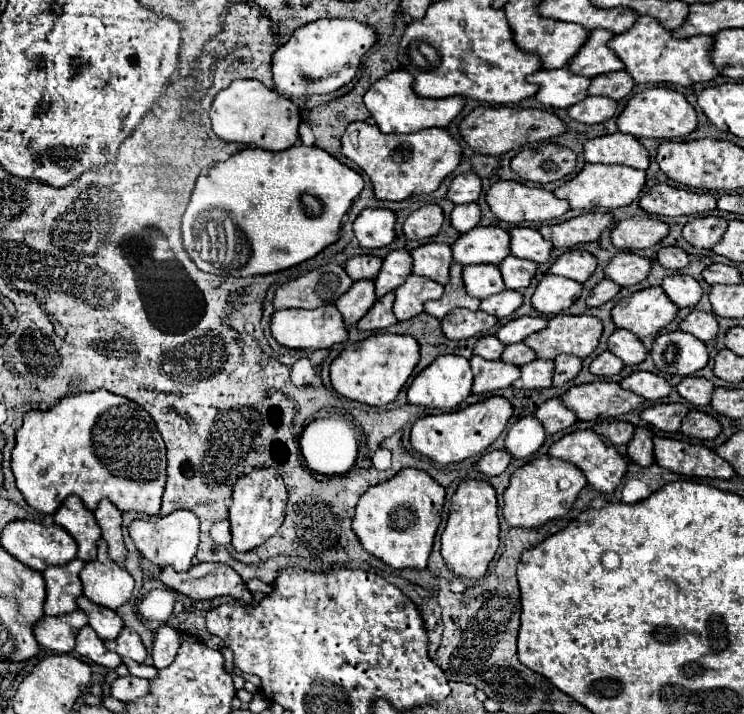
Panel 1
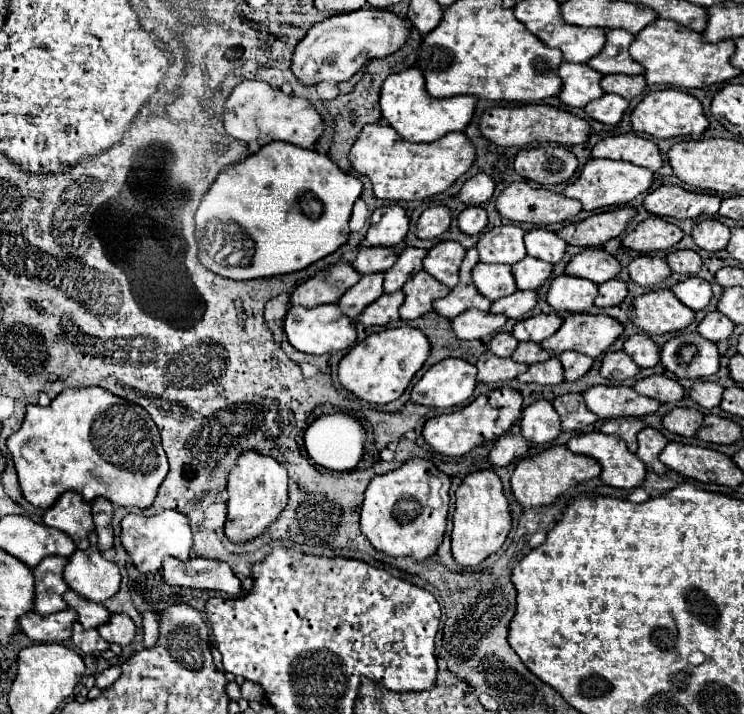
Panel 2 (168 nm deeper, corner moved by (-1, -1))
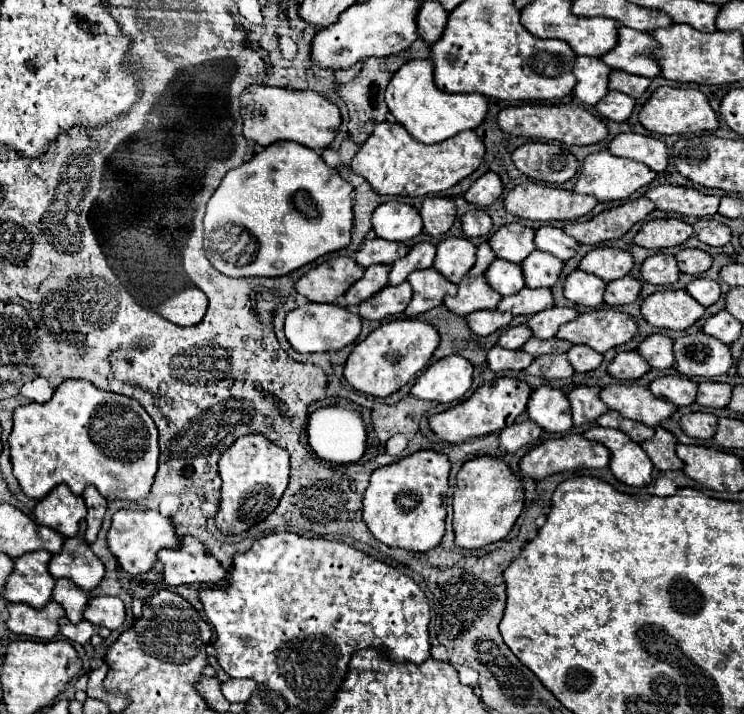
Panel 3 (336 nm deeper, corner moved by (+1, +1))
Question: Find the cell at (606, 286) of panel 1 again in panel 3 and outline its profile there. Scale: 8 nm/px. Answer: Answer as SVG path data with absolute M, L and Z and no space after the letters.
M627 275L621 279L615 279L607 285L605 291L605 303L607 305L627 305L627 303L635 303L641 291L641 281Z

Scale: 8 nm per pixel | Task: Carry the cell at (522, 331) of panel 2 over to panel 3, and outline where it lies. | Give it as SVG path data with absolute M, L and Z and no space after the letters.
M551 307L551 309L539 311L537 315L531 315L527 325L533 329L535 337L551 339L557 335L557 329L563 323L569 323L575 317L579 317L579 311L573 307Z

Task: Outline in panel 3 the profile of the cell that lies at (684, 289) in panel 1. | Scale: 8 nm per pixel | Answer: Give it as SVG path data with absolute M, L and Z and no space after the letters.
M707 277L691 281L691 283L687 285L687 291L689 291L689 295L693 295L693 299L697 299L703 307L713 305L713 303L721 297L721 287L719 287L719 283L713 281L713 279L707 279Z

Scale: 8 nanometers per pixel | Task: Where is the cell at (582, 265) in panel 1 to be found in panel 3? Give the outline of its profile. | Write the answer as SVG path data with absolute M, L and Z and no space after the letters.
M597 247L583 257L579 269L599 275L603 281L615 281L629 275L633 265L635 261L629 251L615 249L615 247Z

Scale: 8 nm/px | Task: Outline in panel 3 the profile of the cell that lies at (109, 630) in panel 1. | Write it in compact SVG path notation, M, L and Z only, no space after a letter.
M57 579L53 599L65 609L65 615L71 623L79 623L83 619L83 609L87 607L89 597L75 583L69 583L69 579Z

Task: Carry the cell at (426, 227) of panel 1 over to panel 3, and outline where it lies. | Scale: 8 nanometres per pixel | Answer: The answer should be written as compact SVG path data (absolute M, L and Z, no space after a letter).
M429 197L421 205L421 217L423 217L423 231L431 237L439 237L451 229L455 223L455 203L447 197Z

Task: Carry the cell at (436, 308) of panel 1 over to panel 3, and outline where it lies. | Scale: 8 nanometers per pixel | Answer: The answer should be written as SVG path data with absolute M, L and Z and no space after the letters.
M481 243L477 249L477 263L459 283L459 291L455 297L445 297L445 307L457 315L469 315L479 309L495 309L503 299L485 279L487 267L493 263L495 255L487 243Z

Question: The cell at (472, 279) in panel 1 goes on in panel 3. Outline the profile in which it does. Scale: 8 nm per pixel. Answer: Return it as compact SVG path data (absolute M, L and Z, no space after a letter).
M495 259L487 269L489 285L501 295L515 295L525 287L523 271L519 265L503 259Z

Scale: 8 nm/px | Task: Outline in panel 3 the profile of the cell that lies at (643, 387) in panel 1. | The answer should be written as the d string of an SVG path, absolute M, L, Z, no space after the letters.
M681 375L659 377L649 385L649 389L655 397L671 401L679 407L687 407L695 403L695 397L697 397L697 383Z

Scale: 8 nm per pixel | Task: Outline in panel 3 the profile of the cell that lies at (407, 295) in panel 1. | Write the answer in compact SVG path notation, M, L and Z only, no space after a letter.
M433 267L413 271L407 281L413 287L413 297L411 297L411 301L405 309L405 313L409 317L415 317L417 313L433 309L433 307L443 303L445 295L455 295L457 293L457 285L449 283L449 279L445 279Z

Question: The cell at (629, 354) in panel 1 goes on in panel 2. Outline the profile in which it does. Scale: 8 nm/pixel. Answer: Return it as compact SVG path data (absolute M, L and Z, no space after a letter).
M631 335L623 351L639 365L639 367L653 367L659 363L659 349L647 335Z

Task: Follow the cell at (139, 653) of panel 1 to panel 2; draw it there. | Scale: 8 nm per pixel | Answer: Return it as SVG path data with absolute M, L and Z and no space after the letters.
M123 613L113 615L109 619L109 623L107 625L101 625L101 629L97 629L97 631L99 631L99 635L105 641L117 643L121 647L131 645L135 641L135 625L133 625L131 617L129 615L123 615Z

